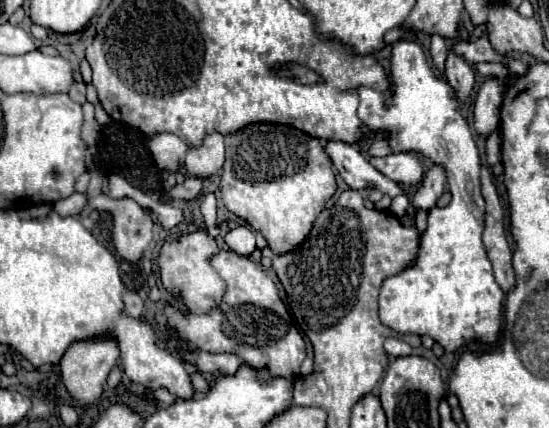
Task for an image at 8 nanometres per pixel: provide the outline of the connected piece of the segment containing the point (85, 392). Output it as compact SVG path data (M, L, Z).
M95 338L89 342L75 342L69 346L69 350L63 354L59 368L61 368L61 380L73 400L77 400L83 406L91 406L103 392L103 384L111 372L111 368L119 360L119 348L115 340L111 338Z

